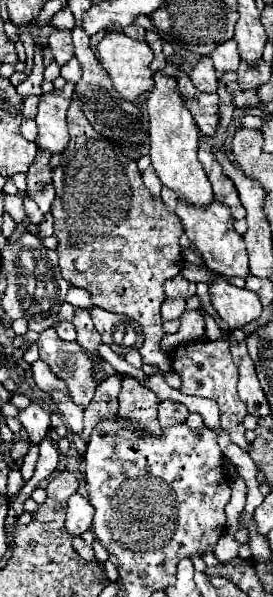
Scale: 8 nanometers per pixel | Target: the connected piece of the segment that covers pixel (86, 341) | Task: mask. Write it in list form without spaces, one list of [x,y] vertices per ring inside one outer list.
[[[78,308],[72,324],[76,326],[76,332],[78,332],[76,342],[78,342],[78,344],[80,344],[80,348],[86,352],[86,356],[88,356],[92,362],[100,360],[98,348],[100,348],[102,340],[100,340],[100,334],[96,332],[96,328],[94,328],[94,324],[92,324],[90,312],[88,312],[88,310]]]

